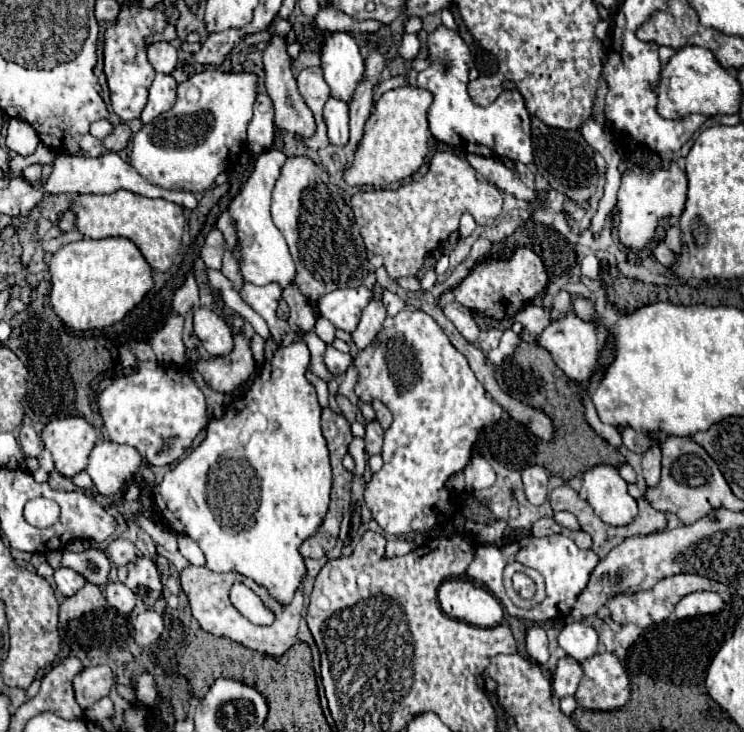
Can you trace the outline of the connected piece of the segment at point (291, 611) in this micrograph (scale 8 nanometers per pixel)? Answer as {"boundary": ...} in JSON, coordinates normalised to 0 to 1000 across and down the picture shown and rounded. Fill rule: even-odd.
{"boundary":[[[251,772],[243,780],[243,802],[246,802],[246,807],[249,807],[251,818],[254,818],[254,829],[257,829],[259,843],[265,846],[265,851],[270,854],[270,859],[278,862],[278,865],[284,865],[284,867],[308,870],[316,878],[321,878],[321,881],[327,881],[332,887],[340,887],[345,892],[362,895],[362,898],[378,898],[380,892],[386,892],[386,887],[391,881],[399,878],[399,857],[402,857],[405,832],[407,832],[407,807],[405,805],[397,810],[397,816],[394,816],[391,824],[380,827],[380,824],[370,821],[356,802],[345,799],[340,791],[335,791],[329,786],[321,786],[321,783],[286,783],[278,775],[262,775],[262,772]],[[319,794],[335,799],[356,821],[356,827],[370,837],[370,848],[362,857],[345,857],[340,851],[335,851],[310,827],[310,821],[308,821],[308,805]]]}

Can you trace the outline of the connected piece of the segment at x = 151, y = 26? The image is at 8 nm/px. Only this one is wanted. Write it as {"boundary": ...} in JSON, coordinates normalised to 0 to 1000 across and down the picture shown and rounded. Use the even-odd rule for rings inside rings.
{"boundary":[[[163,7],[163,18],[157,31],[141,45],[141,102],[149,124],[149,146],[157,160],[165,165],[187,163],[195,141],[198,141],[198,119],[208,105],[208,94],[195,78],[195,51],[211,45],[222,37],[219,15],[190,12],[184,7]]]}

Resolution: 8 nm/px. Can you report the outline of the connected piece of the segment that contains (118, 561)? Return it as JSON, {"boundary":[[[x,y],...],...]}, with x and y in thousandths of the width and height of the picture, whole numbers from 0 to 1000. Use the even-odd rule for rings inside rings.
{"boundary":[[[163,734],[160,736],[152,736],[144,745],[141,755],[144,755],[144,761],[149,764],[149,769],[155,775],[165,775],[165,772],[171,772],[173,766],[179,766],[184,761],[181,745],[176,739],[171,739],[171,736],[163,736]]]}

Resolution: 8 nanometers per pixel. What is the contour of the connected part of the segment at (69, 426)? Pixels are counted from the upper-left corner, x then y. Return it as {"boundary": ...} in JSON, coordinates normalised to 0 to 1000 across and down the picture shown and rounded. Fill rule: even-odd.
{"boundary":[[[90,570],[66,575],[55,589],[55,600],[71,622],[74,641],[87,652],[98,652],[117,638],[117,622],[130,602],[130,592],[112,570]]]}

